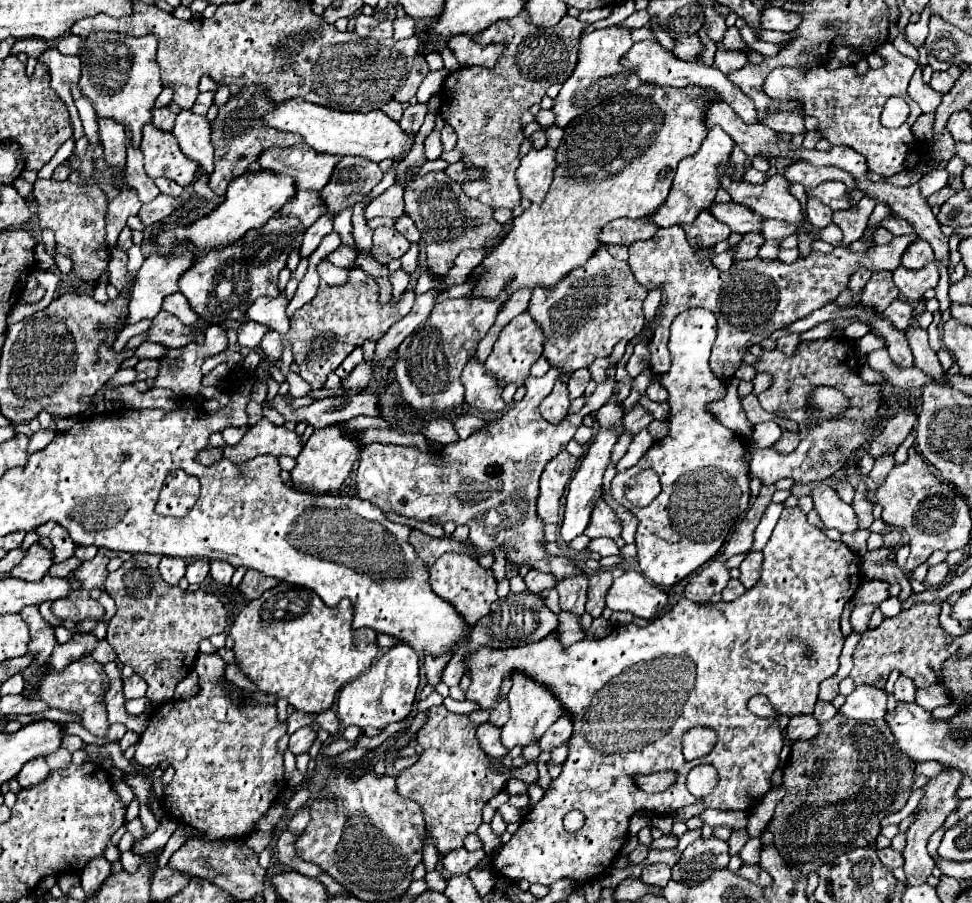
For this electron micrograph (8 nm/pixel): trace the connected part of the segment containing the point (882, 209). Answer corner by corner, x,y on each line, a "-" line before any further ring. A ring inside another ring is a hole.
877,204
877,206
875,206
875,210
871,212
871,216
869,216
869,224
867,224
867,228
865,228
863,236
861,236
861,240
863,240
863,242
867,242
871,248
875,246
875,242
871,240
871,232
875,232
875,230
879,228
879,222
881,222
881,220
885,220
887,216
891,216
891,212
889,212
889,208
887,208
885,204

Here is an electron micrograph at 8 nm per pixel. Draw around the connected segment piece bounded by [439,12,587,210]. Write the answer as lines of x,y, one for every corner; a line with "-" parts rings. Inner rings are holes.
519,12
513,18
497,20
487,30
475,36
477,42
505,42
507,50
495,68
461,68
447,76
441,90
441,116
455,128
459,140
457,150
463,152
463,162
481,170
477,180
465,180
463,190
467,196
489,204
491,208
509,208
521,204
521,194
515,182
515,170
519,164
519,148
525,138
521,114
533,104
539,104
547,88
555,82
565,82
577,62
577,40
587,24
577,18
563,16
553,28
533,28
527,12

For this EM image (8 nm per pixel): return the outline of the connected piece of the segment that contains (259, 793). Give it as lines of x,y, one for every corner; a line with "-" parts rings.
217,652
199,654
193,664
193,672
199,676
199,692
193,698
157,706
135,752
141,766
169,762
175,768
173,780
165,786
165,810
209,840
251,834
253,824
285,786
283,754
277,750
277,740
287,732
287,722
277,720
273,706
247,702
239,708
233,704
229,692
217,684
223,670
225,660

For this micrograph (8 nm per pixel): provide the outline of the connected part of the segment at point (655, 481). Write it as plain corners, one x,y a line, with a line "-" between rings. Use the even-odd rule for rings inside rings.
639,472
625,486
625,496
635,506
647,506
661,492
659,476
655,472

